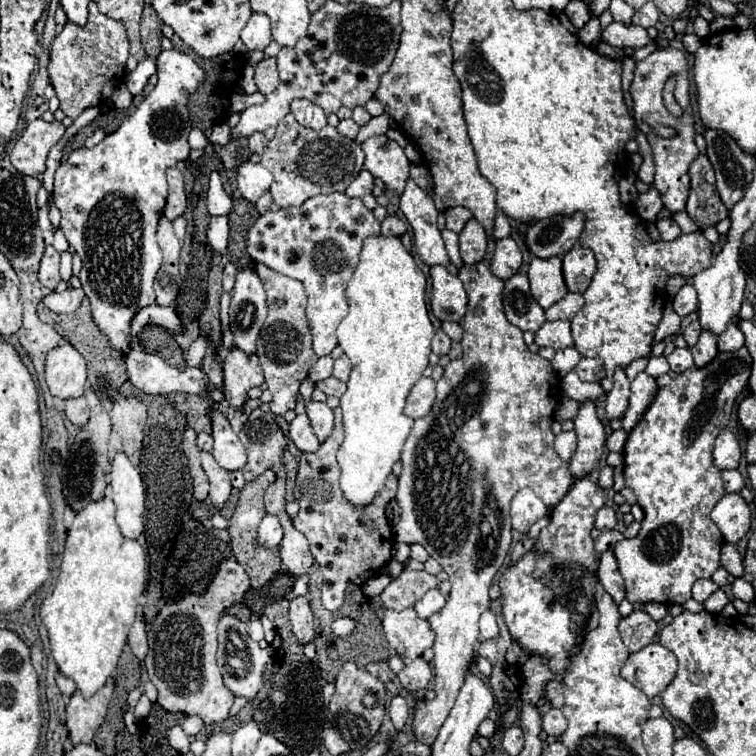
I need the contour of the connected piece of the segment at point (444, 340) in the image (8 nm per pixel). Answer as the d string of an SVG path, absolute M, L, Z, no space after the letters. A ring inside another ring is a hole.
M439 330L439 332L435 334L433 342L431 342L431 348L433 348L433 352L435 352L437 356L443 356L443 354L447 354L449 348L451 348L451 338L449 338L443 330Z

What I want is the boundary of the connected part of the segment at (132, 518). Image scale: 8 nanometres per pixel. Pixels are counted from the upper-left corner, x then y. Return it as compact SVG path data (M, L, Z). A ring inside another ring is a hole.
M117 454L111 464L111 498L117 506L117 524L125 538L137 540L144 532L145 486L137 468L125 454Z

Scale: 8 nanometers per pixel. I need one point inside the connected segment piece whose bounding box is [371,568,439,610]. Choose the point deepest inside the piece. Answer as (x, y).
(410, 586)

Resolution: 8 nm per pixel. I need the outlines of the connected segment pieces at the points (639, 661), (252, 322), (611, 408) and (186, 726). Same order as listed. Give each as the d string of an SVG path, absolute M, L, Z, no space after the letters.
M653 642L643 650L629 654L625 666L621 668L621 676L643 690L647 698L655 698L657 694L661 694L673 680L675 672L677 658L659 642Z
M253 266L237 270L235 288L229 308L229 320L233 330L233 342L245 354L255 352L255 340L267 316L265 288Z
M617 368L613 376L613 390L607 396L607 418L619 418L625 414L629 406L629 380L625 376L625 368Z
M187 716L185 722L183 722L183 732L187 736L195 736L203 730L203 720L199 716Z

